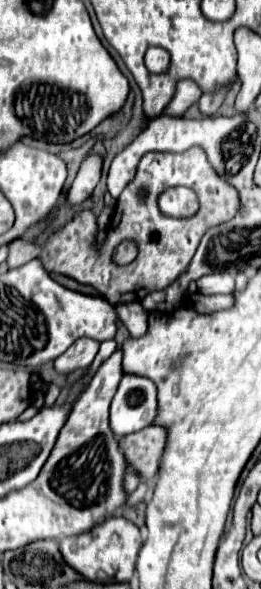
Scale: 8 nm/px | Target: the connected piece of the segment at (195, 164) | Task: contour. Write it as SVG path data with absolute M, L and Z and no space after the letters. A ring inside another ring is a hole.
M193 146L191 150L181 154L149 152L141 158L135 178L121 192L117 200L117 212L111 218L103 242L97 242L99 228L95 222L95 214L91 210L83 210L65 226L55 230L45 244L35 244L35 258L41 260L43 268L49 274L59 272L77 280L79 284L93 286L113 306L119 302L135 302L149 292L167 288L173 280L177 280L189 266L203 234L209 228L231 220L239 212L239 206L239 192L221 176L217 176L217 172L213 172L201 146ZM173 186L197 188L201 208L195 216L171 218L161 214L157 204L159 194ZM139 188L149 190L149 196L145 200L137 198ZM123 240L133 240L139 244L139 256L129 266L117 266L111 260L115 246Z

